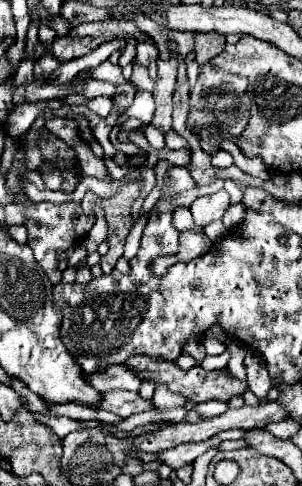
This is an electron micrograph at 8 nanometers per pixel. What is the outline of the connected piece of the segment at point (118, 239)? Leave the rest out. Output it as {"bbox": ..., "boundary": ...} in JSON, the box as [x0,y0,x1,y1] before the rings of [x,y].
{"bbox":[100,182,139,275],"boundary":[[[129,182],[113,197],[102,200],[102,205],[106,209],[108,245],[110,245],[110,251],[106,255],[102,255],[102,261],[100,261],[100,267],[106,275],[112,273],[118,257],[124,251],[124,241],[128,237],[128,231],[132,229],[130,208],[134,200],[139,197],[139,194],[138,183]]]}

